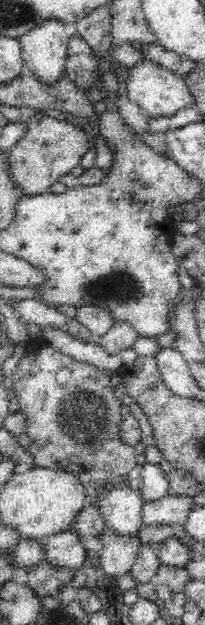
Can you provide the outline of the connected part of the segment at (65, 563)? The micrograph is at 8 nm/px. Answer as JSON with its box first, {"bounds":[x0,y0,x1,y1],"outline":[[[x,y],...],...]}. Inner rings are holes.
{"bounds":[41,530,86,569],"outline":[[[71,530],[48,536],[41,541],[45,560],[61,568],[80,569],[86,557],[80,538]]]}

